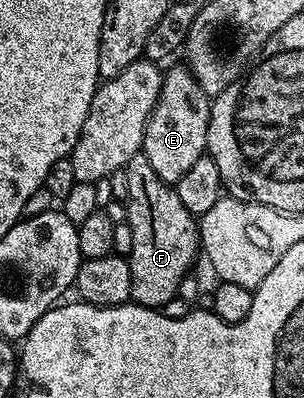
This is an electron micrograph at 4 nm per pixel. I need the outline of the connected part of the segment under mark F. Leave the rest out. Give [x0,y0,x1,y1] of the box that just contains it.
[125,154,199,309]

